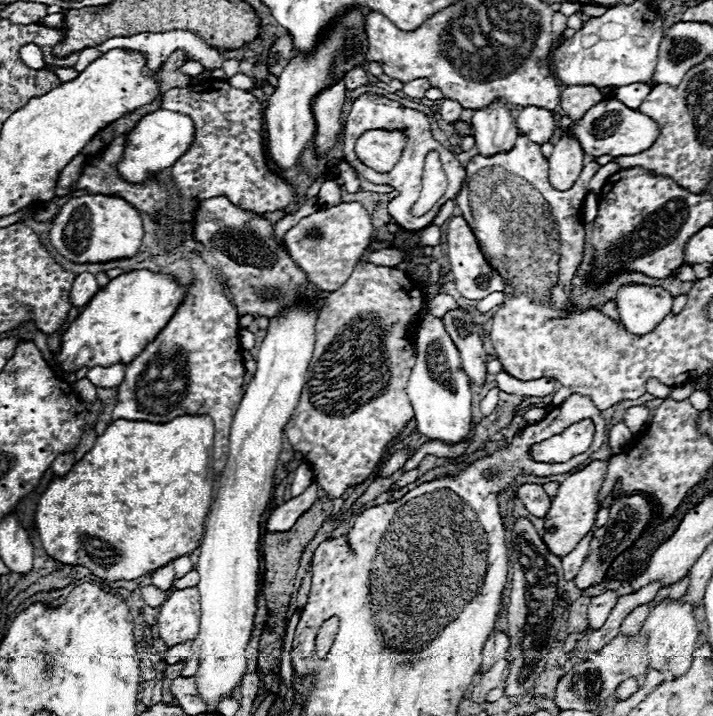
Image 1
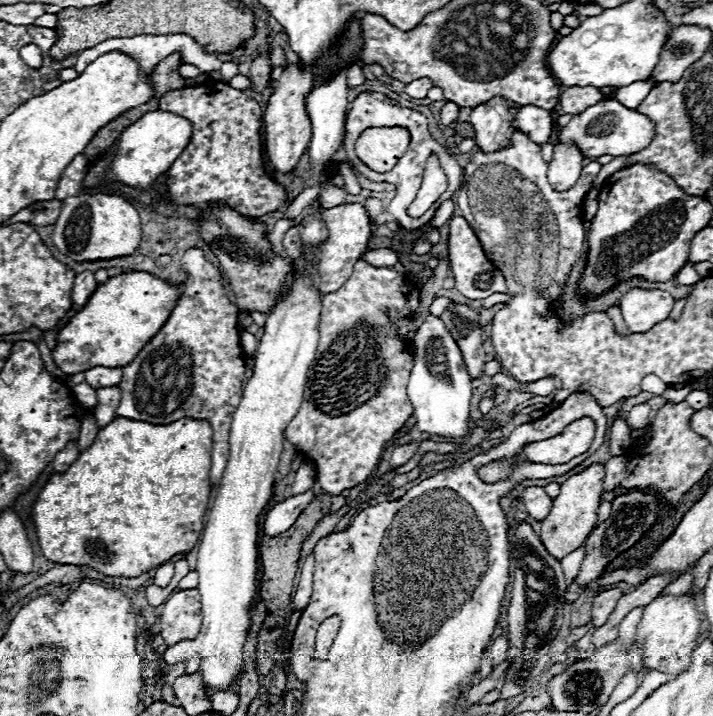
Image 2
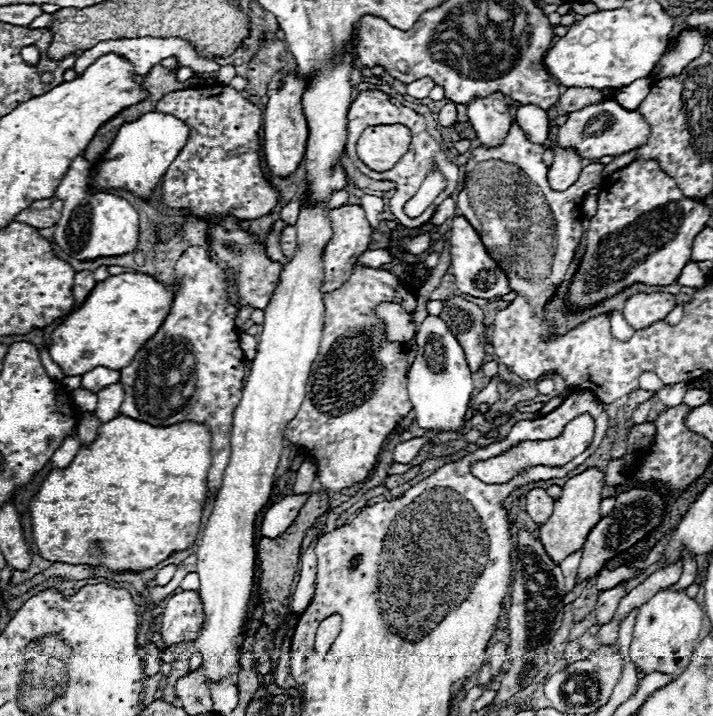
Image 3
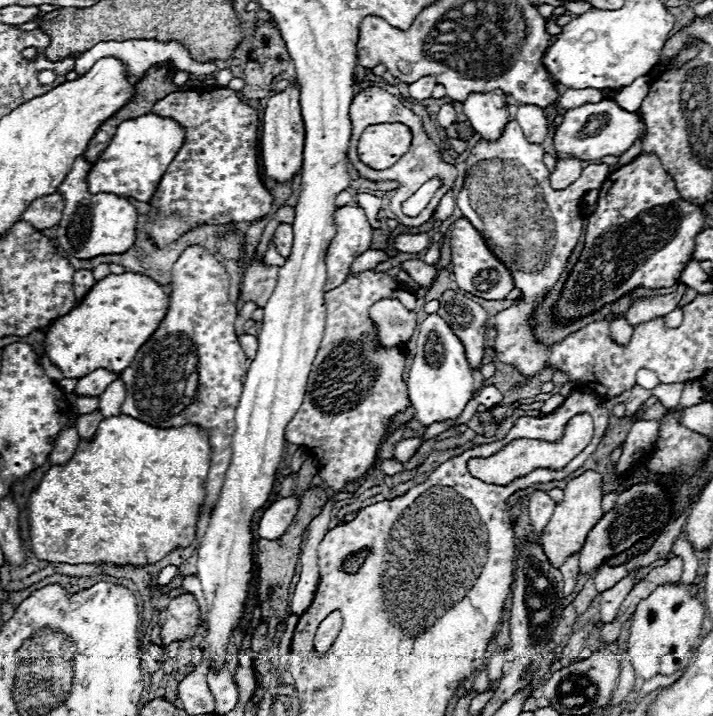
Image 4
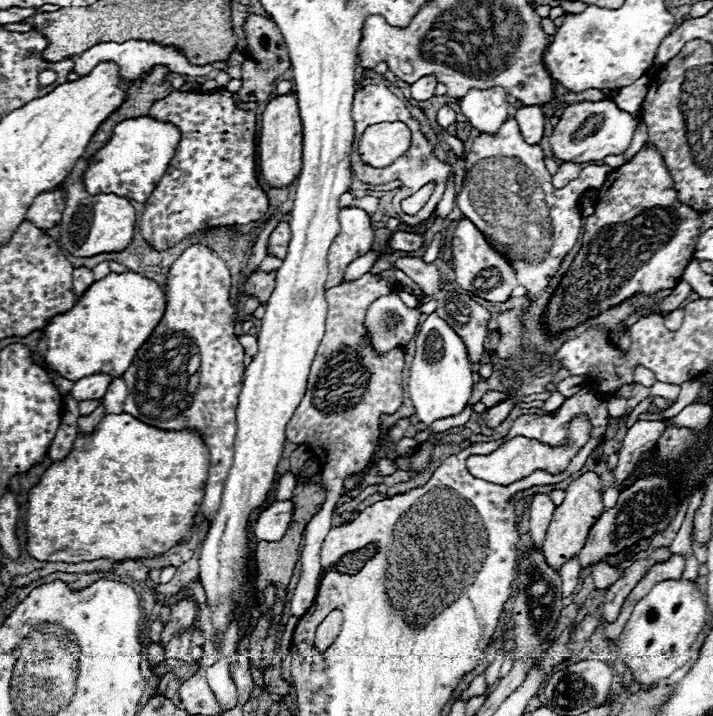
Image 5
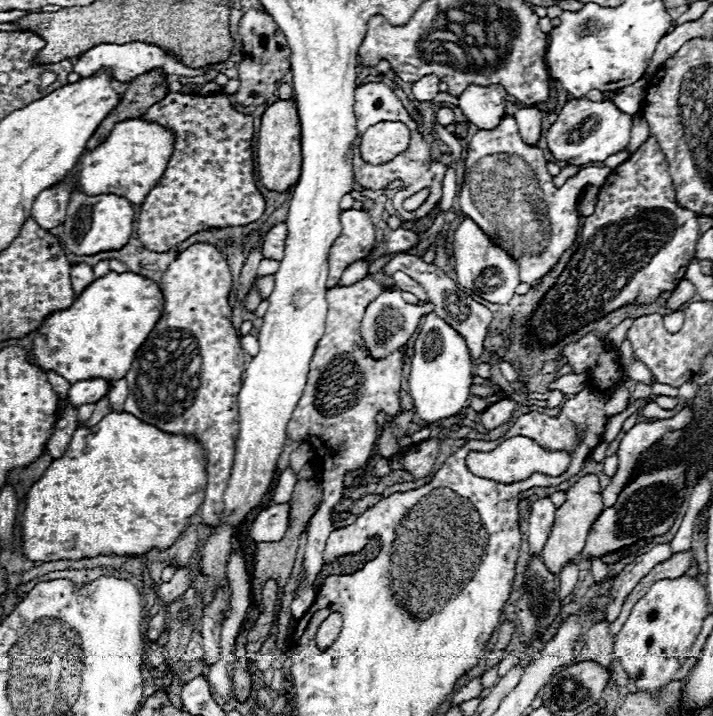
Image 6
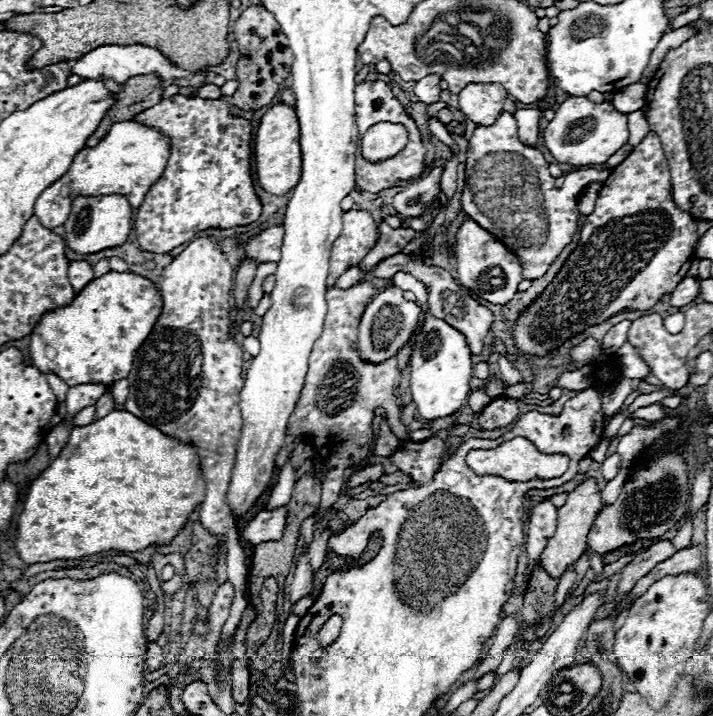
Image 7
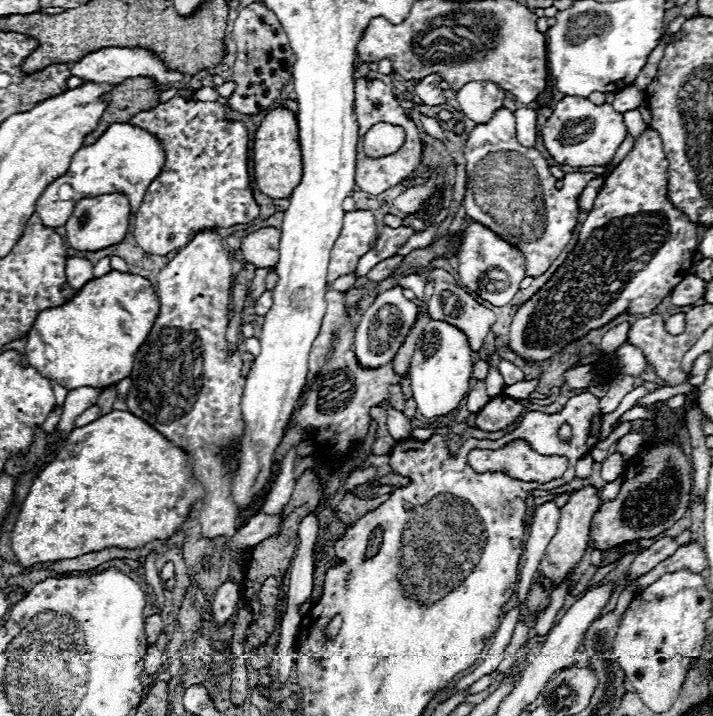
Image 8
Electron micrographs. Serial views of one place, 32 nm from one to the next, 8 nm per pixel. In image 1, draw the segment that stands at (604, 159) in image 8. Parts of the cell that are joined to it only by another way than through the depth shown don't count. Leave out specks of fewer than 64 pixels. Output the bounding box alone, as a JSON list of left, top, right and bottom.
[572,100,660,156]

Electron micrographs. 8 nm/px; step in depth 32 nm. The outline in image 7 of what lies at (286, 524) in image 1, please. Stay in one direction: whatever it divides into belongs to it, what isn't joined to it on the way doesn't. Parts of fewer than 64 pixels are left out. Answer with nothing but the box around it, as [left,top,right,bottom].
[240,506,286,544]

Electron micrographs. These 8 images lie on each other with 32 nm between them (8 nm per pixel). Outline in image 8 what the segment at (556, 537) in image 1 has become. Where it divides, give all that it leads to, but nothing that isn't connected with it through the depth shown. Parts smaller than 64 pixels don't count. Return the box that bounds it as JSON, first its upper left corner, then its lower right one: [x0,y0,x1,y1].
[540,484,602,586]

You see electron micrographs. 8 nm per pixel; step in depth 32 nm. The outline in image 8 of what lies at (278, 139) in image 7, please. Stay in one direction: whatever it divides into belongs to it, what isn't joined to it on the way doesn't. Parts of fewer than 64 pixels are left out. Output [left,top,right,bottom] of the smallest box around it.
[252,106,302,198]

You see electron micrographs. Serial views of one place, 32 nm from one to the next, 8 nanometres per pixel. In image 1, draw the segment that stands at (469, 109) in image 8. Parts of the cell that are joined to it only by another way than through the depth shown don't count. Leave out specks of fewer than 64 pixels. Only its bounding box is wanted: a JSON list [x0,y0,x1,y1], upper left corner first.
[472,100,520,156]

